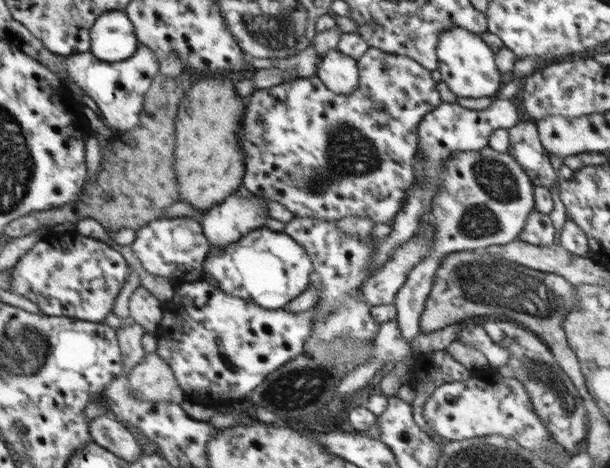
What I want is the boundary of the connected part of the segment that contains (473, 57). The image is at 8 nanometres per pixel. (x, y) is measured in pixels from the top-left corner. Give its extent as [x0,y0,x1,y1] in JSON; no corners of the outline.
[436,26,505,99]

